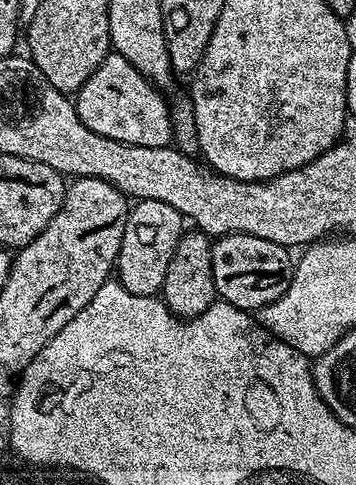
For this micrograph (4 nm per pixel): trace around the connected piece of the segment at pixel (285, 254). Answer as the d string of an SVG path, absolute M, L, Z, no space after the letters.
M232 233L218 236L212 242L211 247L215 294L222 302L232 303L234 307L240 307L243 311L259 312L265 305L277 301L277 297L284 295L293 281L296 260L288 248L277 245L273 241L265 241L261 237L253 237L252 235Z

